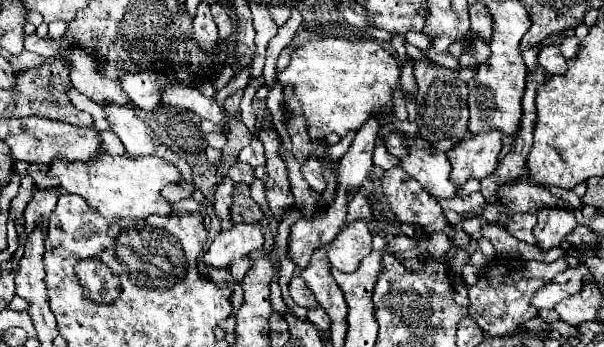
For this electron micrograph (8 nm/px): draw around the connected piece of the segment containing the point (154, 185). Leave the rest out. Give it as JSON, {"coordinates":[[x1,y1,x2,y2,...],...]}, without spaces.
{"coordinates":[[97,154,89,162,69,162,57,158,49,164,49,178,61,182,61,190,77,194,89,202,89,208,97,210,105,220,113,218,147,218,151,214,165,216,171,212,171,204,159,194,159,190,179,180,179,170,161,158,131,158,131,156,109,156]]}

